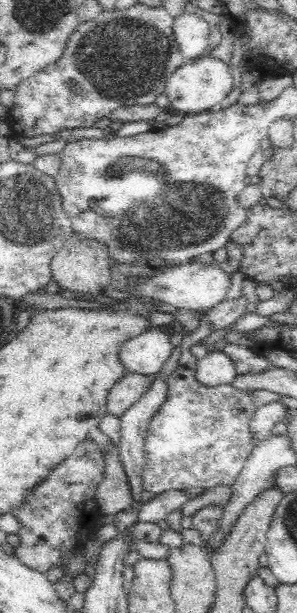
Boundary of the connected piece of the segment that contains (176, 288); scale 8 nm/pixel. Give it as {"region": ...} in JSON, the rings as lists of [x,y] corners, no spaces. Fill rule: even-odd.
{"region":[[[190,261],[186,264],[165,269],[163,272],[154,274],[148,279],[139,283],[139,290],[144,295],[157,297],[159,301],[174,305],[178,309],[187,309],[192,311],[200,311],[200,309],[210,309],[222,301],[226,300],[226,296],[230,293],[232,285],[232,274],[225,272],[214,264],[202,264]]]}

